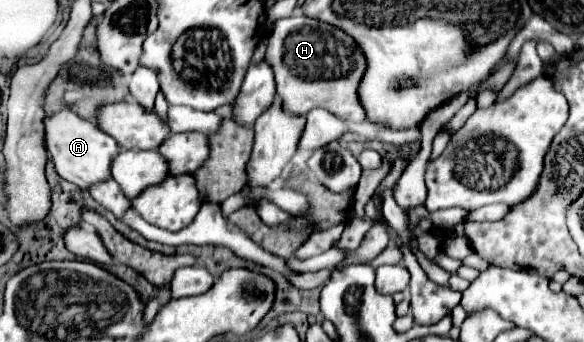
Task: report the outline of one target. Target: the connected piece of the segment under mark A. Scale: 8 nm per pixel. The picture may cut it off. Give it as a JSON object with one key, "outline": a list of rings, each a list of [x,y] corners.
{"outline":[[[71,110],[45,118],[45,140],[59,176],[73,182],[81,190],[89,190],[91,186],[109,180],[111,162],[121,152],[121,146],[109,134],[105,134],[97,124],[79,118]]]}

